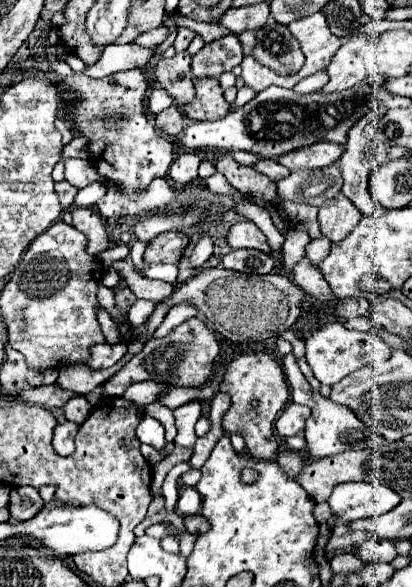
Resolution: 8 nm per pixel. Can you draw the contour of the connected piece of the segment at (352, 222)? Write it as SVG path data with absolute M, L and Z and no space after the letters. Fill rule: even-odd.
M337 194L319 208L321 232L331 242L341 242L357 226L359 220L361 212L343 194Z

